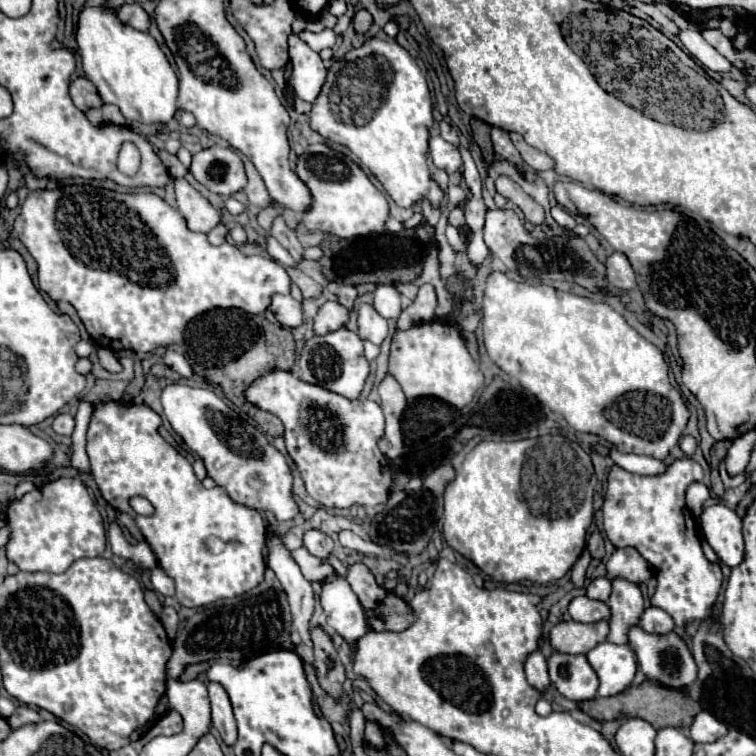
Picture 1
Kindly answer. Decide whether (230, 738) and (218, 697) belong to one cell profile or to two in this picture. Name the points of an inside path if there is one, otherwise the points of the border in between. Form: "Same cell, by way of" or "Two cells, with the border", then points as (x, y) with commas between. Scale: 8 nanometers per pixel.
Same cell, by way of (227, 715)

